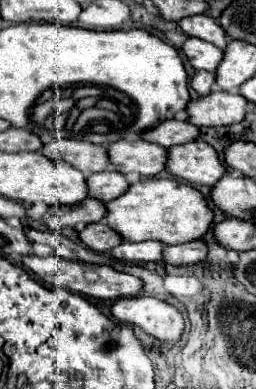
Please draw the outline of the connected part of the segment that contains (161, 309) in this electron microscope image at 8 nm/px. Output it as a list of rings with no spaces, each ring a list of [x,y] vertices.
[[[150,295],[118,299],[110,313],[120,323],[136,325],[160,341],[178,341],[184,331],[182,313],[174,305]]]

